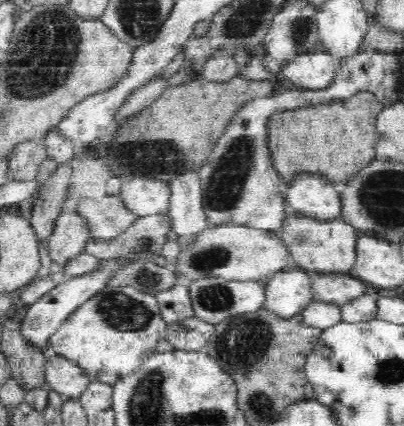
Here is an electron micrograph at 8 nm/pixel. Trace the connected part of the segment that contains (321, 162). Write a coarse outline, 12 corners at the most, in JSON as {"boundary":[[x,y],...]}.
{"boundary":[[383,103],[277,112],[266,125],[281,182],[353,180],[375,160]]}

